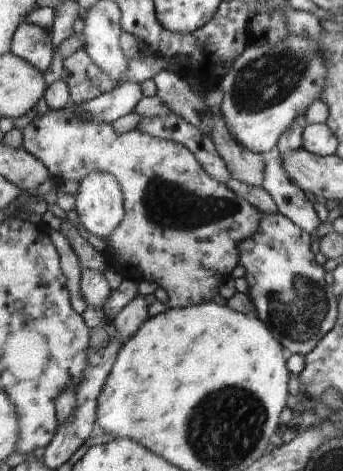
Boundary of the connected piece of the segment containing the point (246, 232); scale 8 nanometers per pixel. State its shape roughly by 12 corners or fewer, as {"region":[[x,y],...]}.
{"region":[[77,121],[24,128],[55,184],[112,174],[107,254],[171,308],[213,300],[258,208],[182,144]]}

